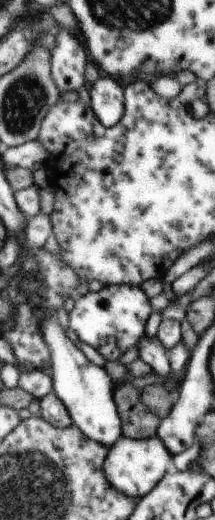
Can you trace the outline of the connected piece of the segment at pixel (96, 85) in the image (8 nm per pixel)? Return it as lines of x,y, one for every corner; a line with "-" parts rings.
100,72
97,80
89,85
90,105
93,107
95,114
106,127
114,127
123,119
125,115
125,89
119,80
111,75

